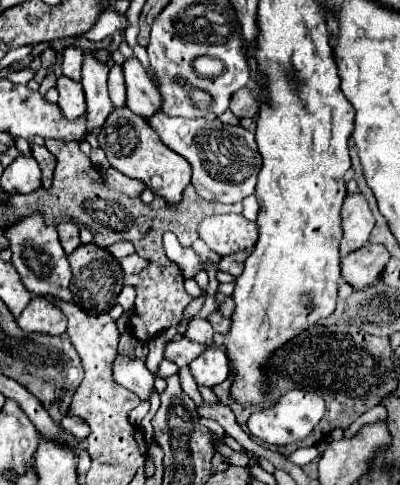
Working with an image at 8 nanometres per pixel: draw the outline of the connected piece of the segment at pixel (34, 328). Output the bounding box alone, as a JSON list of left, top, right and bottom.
[18,296,66,336]

